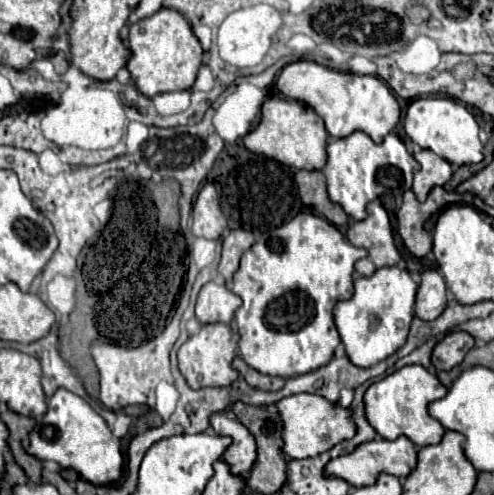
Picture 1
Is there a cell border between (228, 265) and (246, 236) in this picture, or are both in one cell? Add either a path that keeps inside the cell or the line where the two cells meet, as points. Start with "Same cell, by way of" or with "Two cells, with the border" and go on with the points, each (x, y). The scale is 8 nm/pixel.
Same cell, by way of (235, 260)

